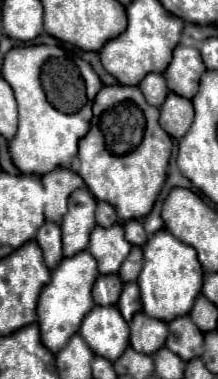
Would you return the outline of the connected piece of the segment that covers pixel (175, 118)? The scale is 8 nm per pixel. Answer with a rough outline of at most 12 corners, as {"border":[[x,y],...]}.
{"border":[[170,93],[160,107],[160,127],[184,137],[194,117],[192,101]]}

